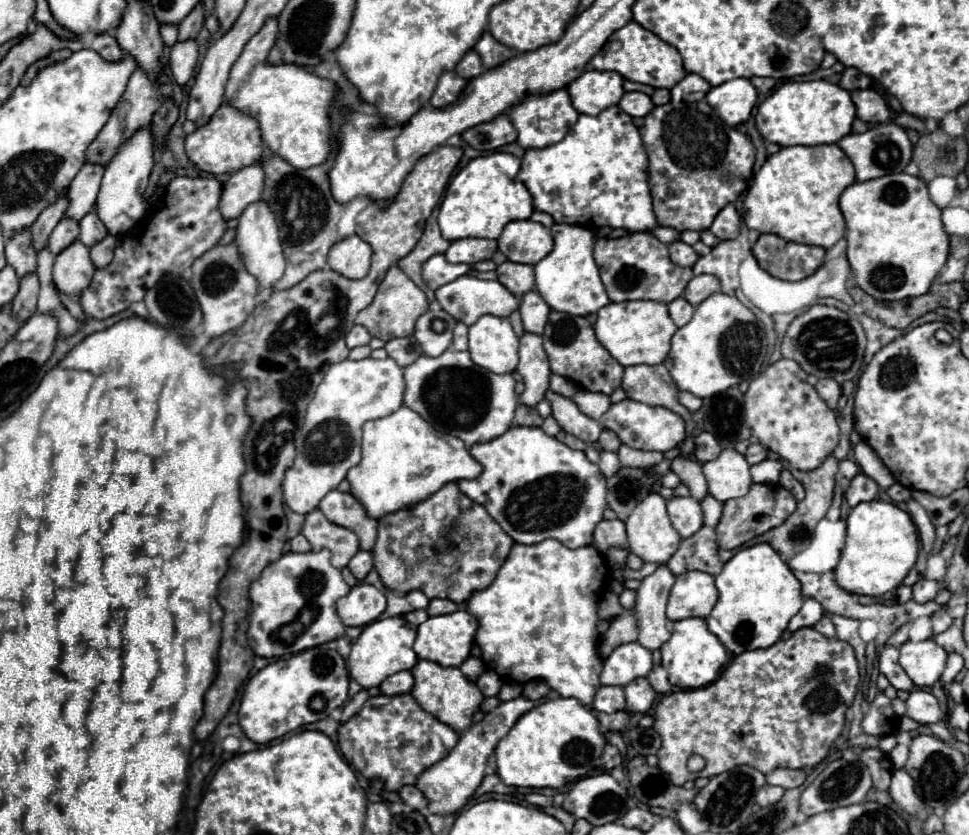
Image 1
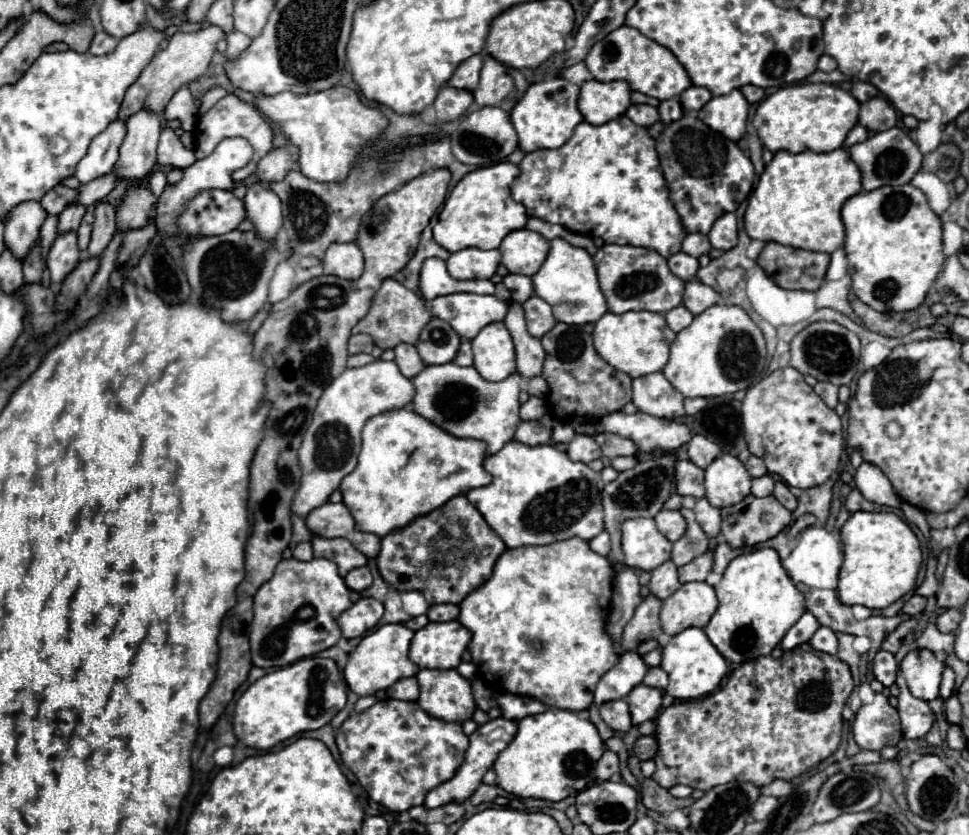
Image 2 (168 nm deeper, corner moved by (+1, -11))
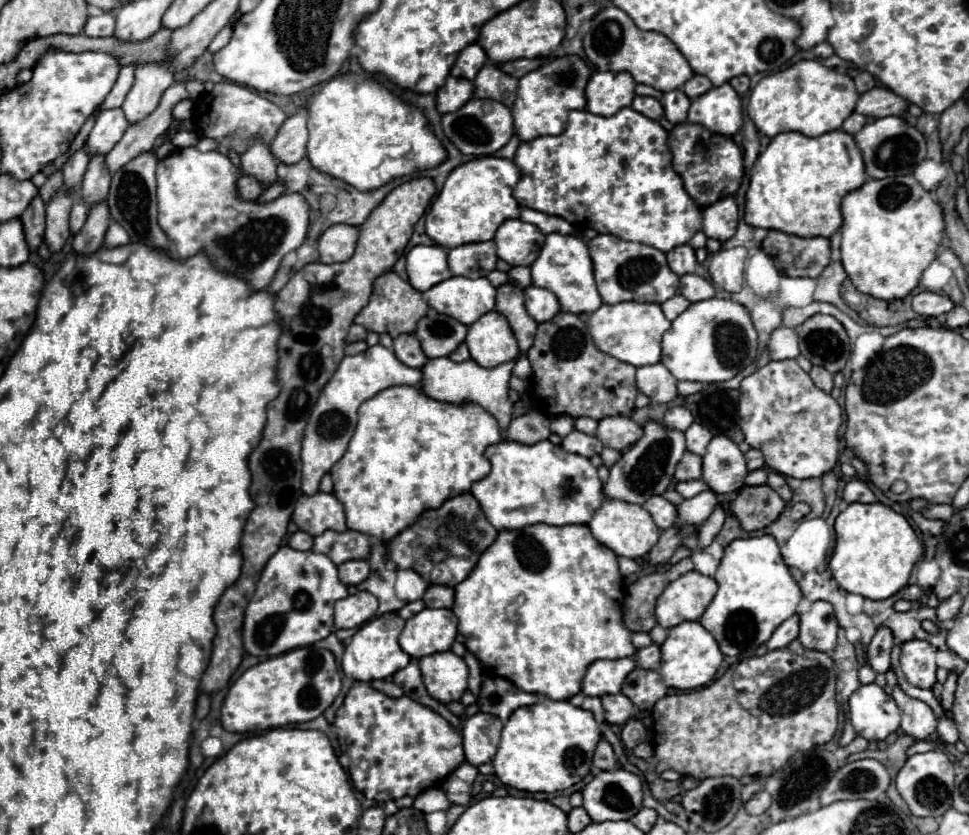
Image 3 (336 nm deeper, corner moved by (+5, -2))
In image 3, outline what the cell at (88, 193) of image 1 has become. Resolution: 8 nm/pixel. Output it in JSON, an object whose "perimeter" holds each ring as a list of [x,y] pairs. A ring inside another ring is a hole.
{"perimeter":[[[120,108],[102,110],[96,118],[96,124],[86,140],[86,152],[92,158],[94,154],[108,154],[122,138],[128,128],[128,120]]]}

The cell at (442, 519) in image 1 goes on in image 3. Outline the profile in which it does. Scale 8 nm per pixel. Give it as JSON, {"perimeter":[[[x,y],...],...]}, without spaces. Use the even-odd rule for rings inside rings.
{"perimeter":[[[464,492],[448,498],[436,510],[422,512],[418,522],[386,542],[386,556],[396,564],[398,570],[418,572],[428,586],[442,584],[454,588],[458,582],[468,578],[478,558],[496,540],[496,536],[498,530],[490,526],[478,500],[470,492]]]}

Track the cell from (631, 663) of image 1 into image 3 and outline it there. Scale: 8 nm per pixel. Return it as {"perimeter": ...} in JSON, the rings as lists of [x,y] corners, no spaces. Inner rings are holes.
{"perimeter":[[[632,658],[596,660],[590,664],[590,668],[582,680],[582,694],[586,694],[586,696],[618,694],[624,678],[634,668],[636,668],[636,662]]]}

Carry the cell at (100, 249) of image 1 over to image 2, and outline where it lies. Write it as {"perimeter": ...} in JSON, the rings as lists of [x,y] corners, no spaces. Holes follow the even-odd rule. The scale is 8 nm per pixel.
{"perimeter":[[[98,203],[96,211],[94,211],[94,225],[92,225],[92,241],[88,247],[88,255],[100,255],[106,245],[112,241],[114,237],[114,227],[116,227],[116,219],[114,219],[114,207],[110,203]]]}

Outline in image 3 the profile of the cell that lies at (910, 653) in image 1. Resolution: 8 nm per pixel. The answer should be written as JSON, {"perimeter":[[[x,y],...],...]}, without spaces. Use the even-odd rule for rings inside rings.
{"perimeter":[[[910,640],[902,644],[900,668],[906,680],[918,688],[936,684],[936,650],[926,640]]]}

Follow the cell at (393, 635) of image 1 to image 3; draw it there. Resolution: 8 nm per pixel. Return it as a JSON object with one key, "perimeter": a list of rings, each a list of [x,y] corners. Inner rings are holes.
{"perimeter":[[[390,612],[386,616],[378,616],[364,624],[350,640],[350,644],[344,650],[342,658],[342,672],[354,680],[354,682],[370,682],[370,680],[384,680],[390,678],[394,672],[404,668],[410,662],[410,656],[400,648],[398,636],[404,628],[404,620],[396,614]]]}

